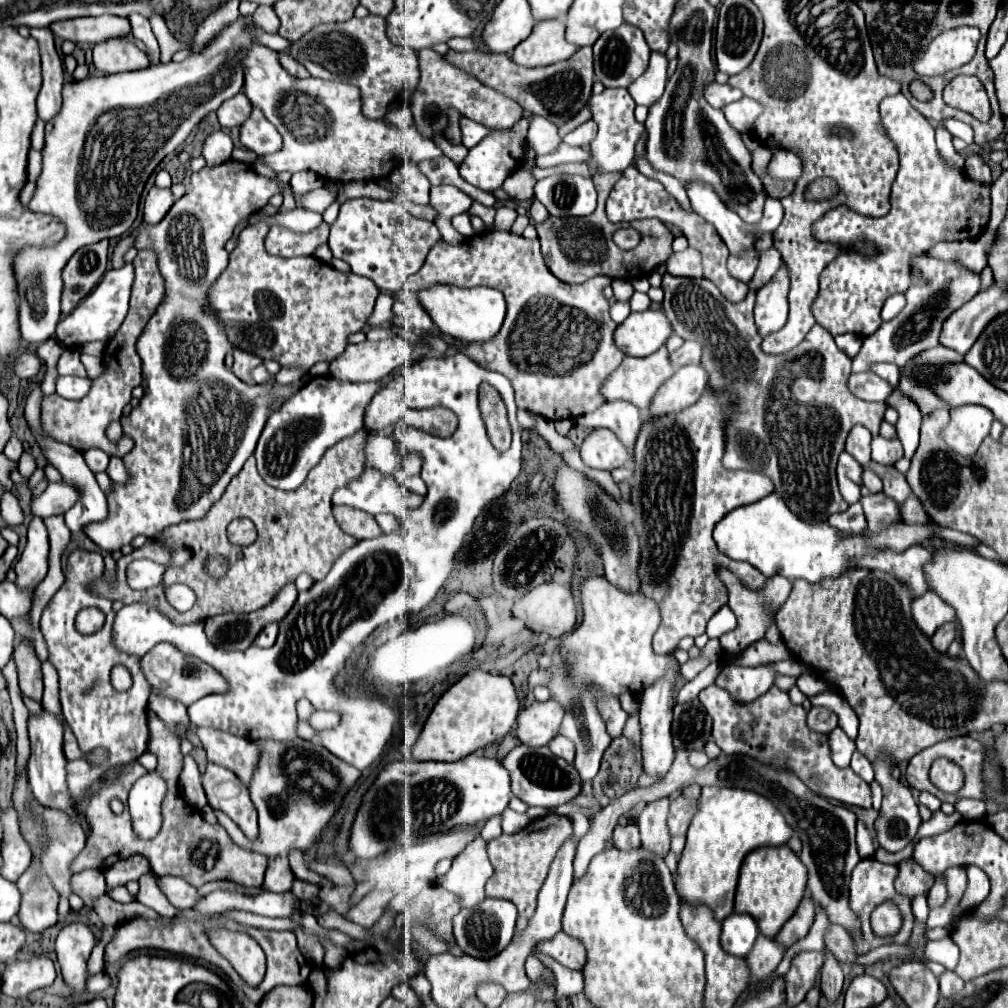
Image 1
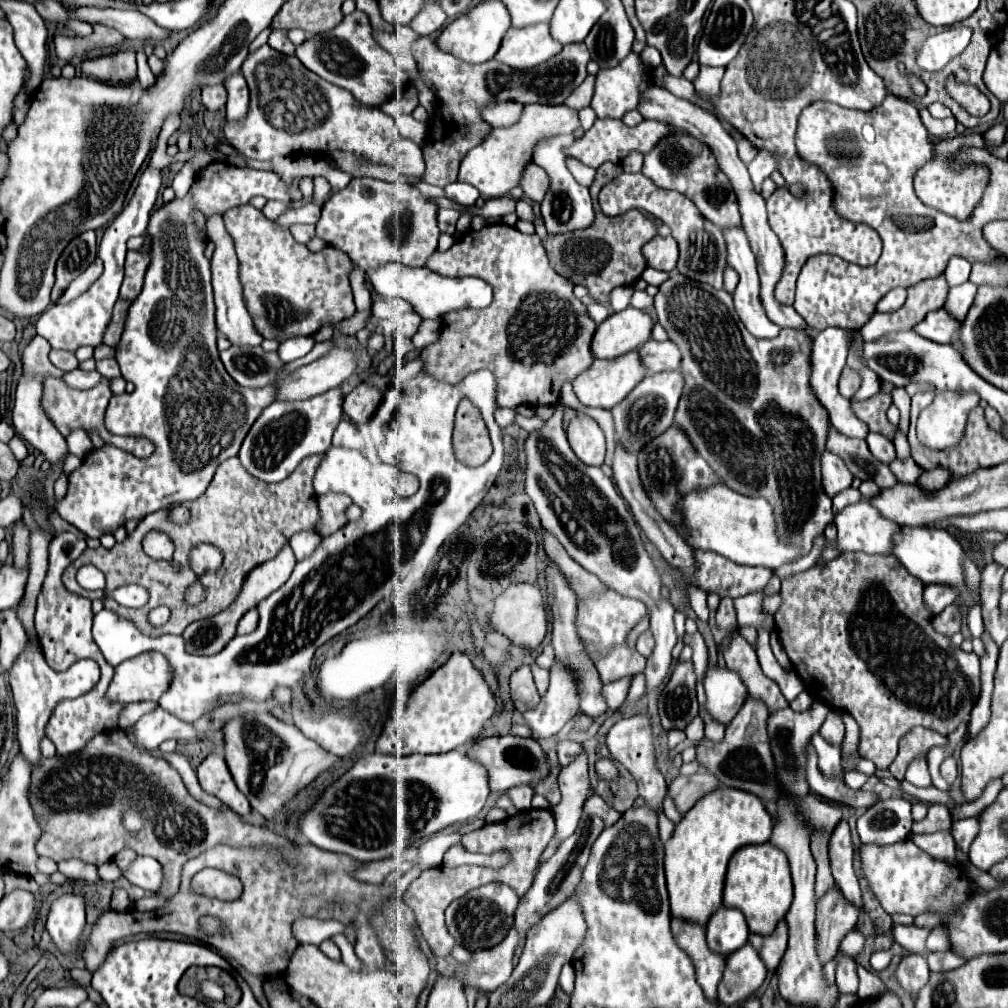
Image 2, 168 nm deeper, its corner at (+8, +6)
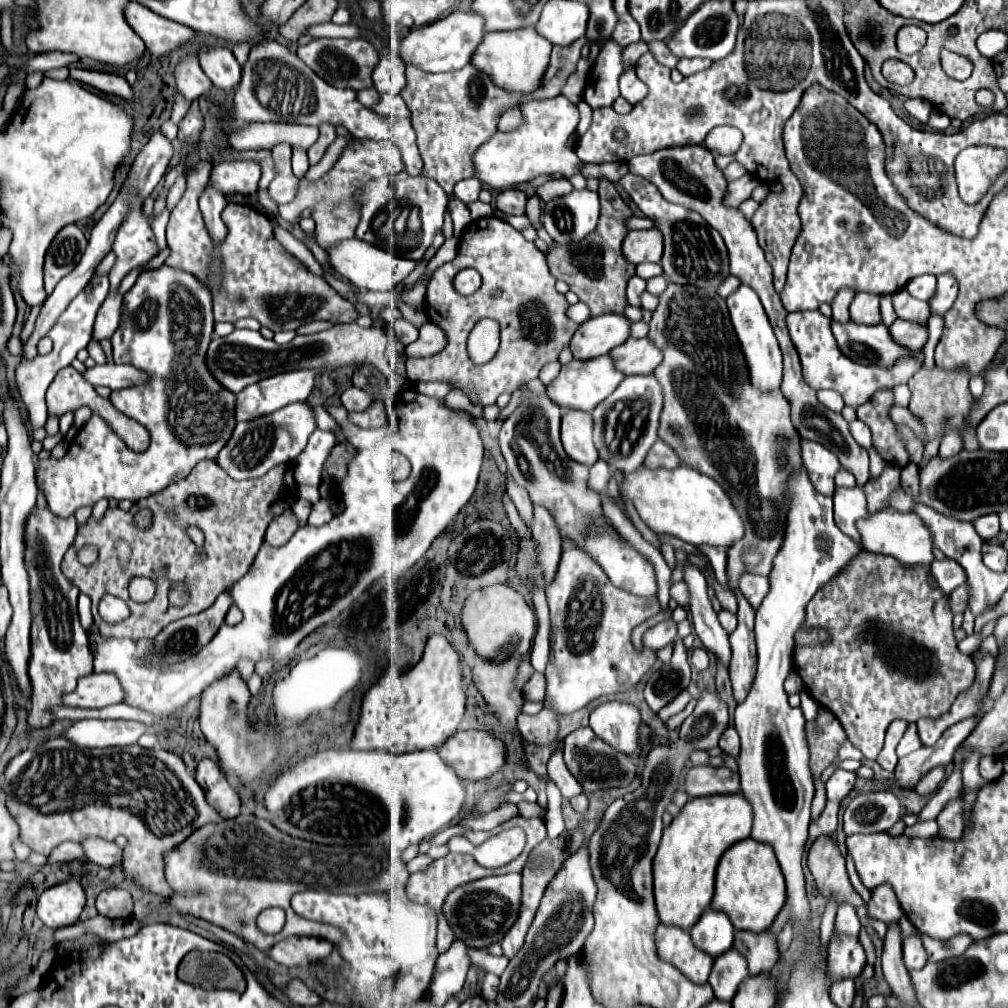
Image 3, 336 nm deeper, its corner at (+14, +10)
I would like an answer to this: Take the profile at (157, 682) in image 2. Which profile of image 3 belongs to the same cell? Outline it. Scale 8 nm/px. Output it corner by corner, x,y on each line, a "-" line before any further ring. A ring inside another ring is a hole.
92,673
90,677
82,677
74,693
68,693
64,705
84,707
84,709
100,709
114,703
122,703
124,689
114,673

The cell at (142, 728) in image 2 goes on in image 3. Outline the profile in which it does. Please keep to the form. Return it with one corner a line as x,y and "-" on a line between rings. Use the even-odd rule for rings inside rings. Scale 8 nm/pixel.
84,719
76,721
64,737
80,747
126,747
134,745
150,727
140,721
124,719

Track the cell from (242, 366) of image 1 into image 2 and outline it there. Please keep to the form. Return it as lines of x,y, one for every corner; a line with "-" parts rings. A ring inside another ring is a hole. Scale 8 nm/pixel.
212,215
206,223
206,231
208,231
208,239
214,243
214,255
210,259
210,271
212,271
218,331
224,333
236,345
260,345
264,341
264,337
260,337
260,333
254,327
254,321
248,315
248,309
242,301
242,285
240,285
240,279
238,279
238,261
236,261
234,241
224,227
222,215

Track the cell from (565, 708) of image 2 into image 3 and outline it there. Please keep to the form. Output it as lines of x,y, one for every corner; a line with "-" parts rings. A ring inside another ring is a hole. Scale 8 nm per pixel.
570,541
562,543
562,561
558,567
558,577
552,581
550,589
546,589
548,605
550,605
550,619
552,619
552,631
550,631
550,663
546,667
546,699
544,707
556,711
558,715
574,713
582,707
586,707
590,701
602,697
602,695
614,695
628,691
634,687
644,673
654,665
656,651
642,649
636,651
630,641
630,633
636,625
646,621
648,617
656,615
660,611
658,599
646,601
642,597
634,597
622,589
616,589
610,585
610,579
578,549
576,545
570,545

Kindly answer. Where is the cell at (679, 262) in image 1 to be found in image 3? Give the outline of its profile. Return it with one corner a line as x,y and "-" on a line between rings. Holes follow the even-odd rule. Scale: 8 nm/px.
654,227
648,231
630,231
622,243
622,253
626,261
638,263
660,263
664,251
664,237

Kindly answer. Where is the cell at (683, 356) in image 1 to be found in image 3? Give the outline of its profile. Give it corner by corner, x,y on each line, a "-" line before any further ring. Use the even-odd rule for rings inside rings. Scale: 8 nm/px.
630,337
624,345
610,351
610,355
614,357
618,369
626,375
650,375
662,361
662,351
648,337

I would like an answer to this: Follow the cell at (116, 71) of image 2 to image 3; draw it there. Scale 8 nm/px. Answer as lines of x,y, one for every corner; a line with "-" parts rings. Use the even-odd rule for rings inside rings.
68,65
70,69
70,77
86,83
102,93
108,95
120,95
124,99
132,99
132,87
128,85
126,77
120,77
116,73
108,73
108,71
96,71
96,69
86,69
86,67
76,67
76,65

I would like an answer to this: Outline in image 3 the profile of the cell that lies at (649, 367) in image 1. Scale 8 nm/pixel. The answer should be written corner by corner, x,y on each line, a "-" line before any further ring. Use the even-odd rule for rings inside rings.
600,355
588,361
578,361
572,359
566,367
562,367
560,375
550,383
548,389
548,397
566,409
580,409
580,411
592,411
598,403
602,403
610,393
614,393
614,389
622,383
626,375
622,371
616,369
614,361
610,355

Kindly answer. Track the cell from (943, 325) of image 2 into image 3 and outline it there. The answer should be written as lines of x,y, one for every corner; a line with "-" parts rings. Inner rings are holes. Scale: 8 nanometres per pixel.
896,319
888,329
890,329
890,335
894,335
894,341
898,341
900,345
906,345
908,349
922,349
928,341
926,323

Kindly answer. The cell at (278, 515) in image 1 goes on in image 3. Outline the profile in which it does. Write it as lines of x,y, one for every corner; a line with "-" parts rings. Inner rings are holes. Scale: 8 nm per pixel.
214,459
200,461
194,467
194,473
190,473
190,477
168,485
162,493
156,493
146,501
134,503
130,511
122,511
116,507
116,509
108,509
100,523
88,519
88,523
78,529
76,541
64,555
62,573
70,579
72,585
76,585
82,593
86,593
92,599
94,623
98,625
102,635
130,637
130,639
156,637
172,621
208,609
226,587
230,587
232,583
236,583
240,577
248,573
262,547
268,525
272,523
274,517
292,509
296,495
298,493
296,493
294,467
290,463
282,463
274,467
264,477
236,481
230,475
226,475
226,471
-
140,509
152,511
152,525
146,529
140,529
134,523
134,515
-
172,509
176,511
176,519
170,519
-
188,525
196,525
204,531
206,541
202,549
198,549
186,535
-
120,539
132,547
132,555
126,567
120,565
118,551
116,551
116,541
-
82,545
98,547
98,559
90,567
84,567
78,561
78,551
82,549
-
136,575
150,577
156,581
158,591
152,601
134,603
130,599
128,583
-
174,581
188,583
190,601
186,607
174,609
168,605
168,587
-
106,593
122,595
122,599
126,599
130,607
128,619
110,625
100,617
98,603

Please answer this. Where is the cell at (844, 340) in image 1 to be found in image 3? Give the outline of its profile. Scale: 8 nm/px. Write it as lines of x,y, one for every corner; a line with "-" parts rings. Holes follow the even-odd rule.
854,419
854,421
848,421
848,427
850,427
850,433
852,437
862,445
862,447
870,447
872,445
872,439
870,439
870,429
866,423
862,423
860,419

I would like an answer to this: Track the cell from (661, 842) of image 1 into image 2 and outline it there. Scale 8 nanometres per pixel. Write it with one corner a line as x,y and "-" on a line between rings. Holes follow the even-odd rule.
636,713
632,717
624,717
624,719
616,721
612,725
612,729
608,731
608,735
606,735
606,745
608,745
608,751
610,751
612,759
616,759
618,763
622,763
632,773
632,777
638,783
640,797
646,799
646,805
650,805
654,811
658,811
658,805
664,801
666,781
664,781
664,775
656,767
656,755
654,755
650,719
644,713

